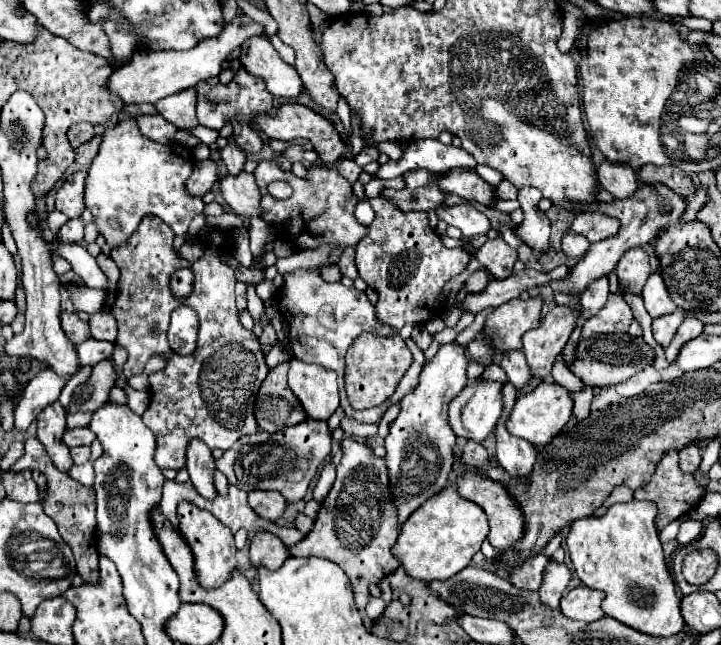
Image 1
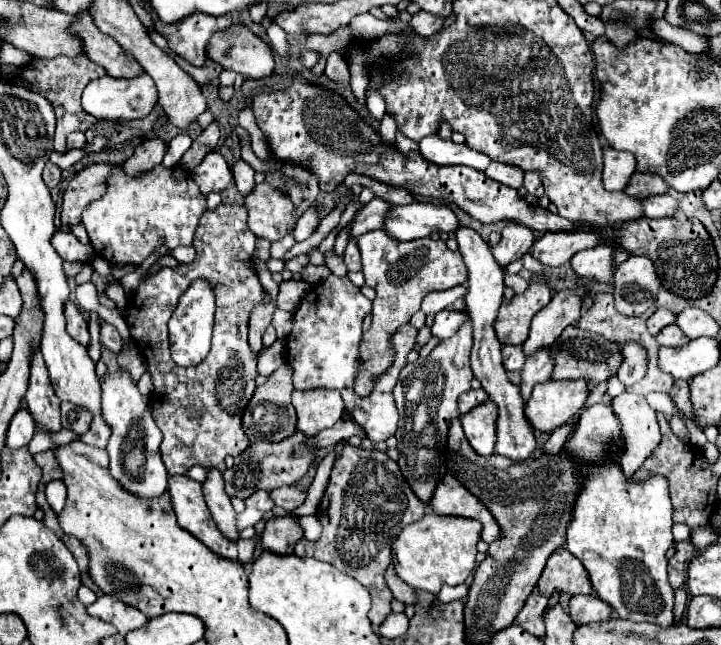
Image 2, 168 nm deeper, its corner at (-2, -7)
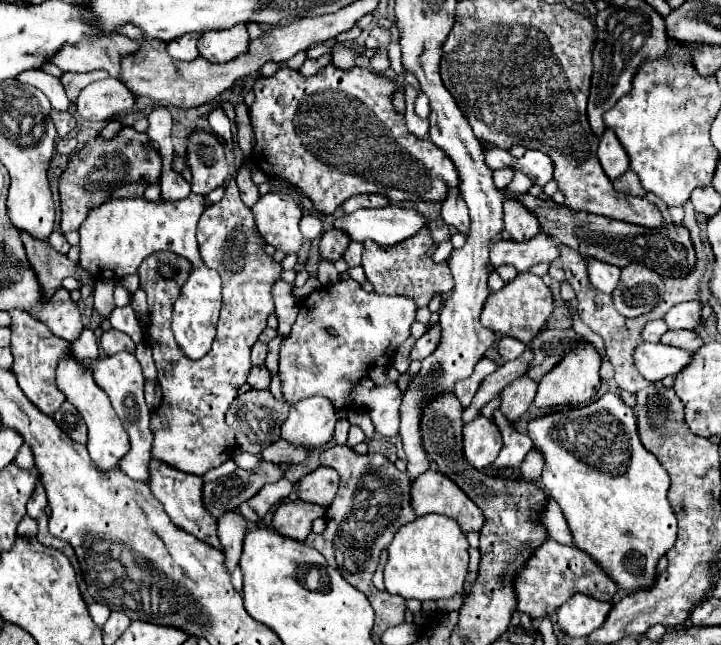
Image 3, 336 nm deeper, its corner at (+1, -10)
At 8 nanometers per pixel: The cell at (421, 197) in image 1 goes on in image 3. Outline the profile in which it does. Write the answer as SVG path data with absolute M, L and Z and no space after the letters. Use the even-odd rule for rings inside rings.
M328 229L324 231L322 239L320 239L320 253L322 253L322 259L328 259L328 261L336 261L350 245L350 235L346 235L344 229Z

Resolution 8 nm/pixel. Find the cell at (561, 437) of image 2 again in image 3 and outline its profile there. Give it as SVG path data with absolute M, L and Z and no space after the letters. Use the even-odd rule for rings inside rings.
M532 447L520 465L520 477L528 481L540 481L544 469L544 457Z

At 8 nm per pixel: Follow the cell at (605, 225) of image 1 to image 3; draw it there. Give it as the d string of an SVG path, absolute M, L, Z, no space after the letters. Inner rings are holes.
M538 233L530 241L522 241L522 243L498 239L490 247L490 261L494 267L502 263L510 263L520 273L528 271L532 265L538 263L554 263L558 257L560 257L560 249L544 233Z

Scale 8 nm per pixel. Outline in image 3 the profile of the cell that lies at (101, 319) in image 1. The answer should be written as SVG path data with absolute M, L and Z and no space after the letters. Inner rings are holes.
M110 329L110 331L104 331L102 337L100 337L100 345L102 349L106 351L106 355L116 355L120 351L128 351L128 353L134 353L134 341L122 333L122 331L116 331L116 329Z

